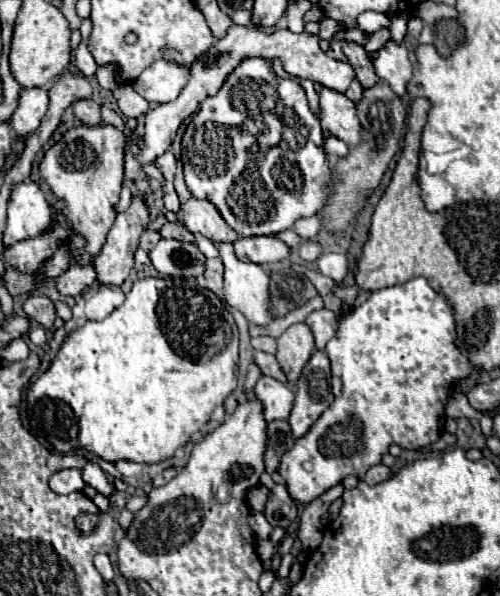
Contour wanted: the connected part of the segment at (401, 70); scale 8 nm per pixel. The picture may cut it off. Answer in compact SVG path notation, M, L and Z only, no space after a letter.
M387 41L387 45L377 51L373 65L375 65L377 77L389 83L391 91L397 97L403 97L407 91L407 83L411 79L411 61L409 61L407 49L403 45Z

